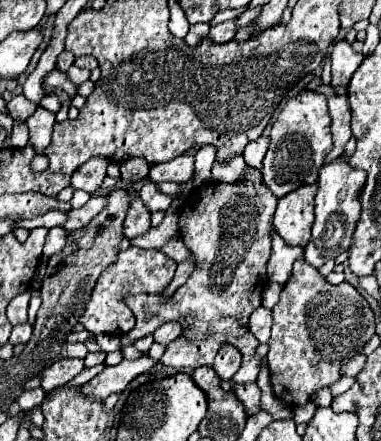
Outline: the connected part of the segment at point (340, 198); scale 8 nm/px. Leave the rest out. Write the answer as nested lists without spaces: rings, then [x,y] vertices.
[[[341,157],[335,163],[323,165],[319,173],[319,189],[315,197],[315,221],[311,225],[311,239],[305,245],[305,263],[319,269],[327,261],[335,259],[339,253],[349,249],[349,237],[353,237],[353,221],[359,217],[357,189],[361,189],[365,175],[359,169],[349,169],[349,163]]]

